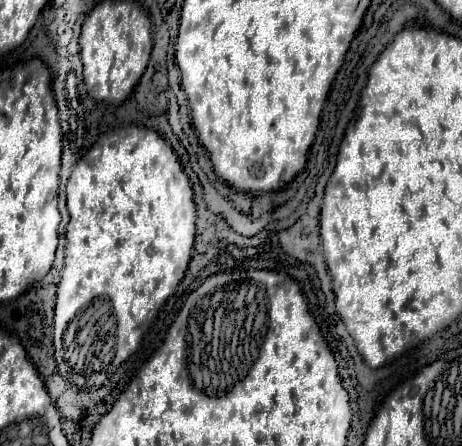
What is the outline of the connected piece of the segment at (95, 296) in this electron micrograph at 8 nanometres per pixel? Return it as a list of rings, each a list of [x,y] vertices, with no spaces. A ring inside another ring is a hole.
[[[137,126],[127,128],[113,128],[111,132],[105,132],[97,144],[73,166],[73,172],[67,182],[67,210],[71,214],[71,220],[67,224],[67,250],[65,250],[65,268],[61,274],[59,290],[57,290],[57,304],[55,304],[55,326],[53,326],[53,346],[55,346],[55,362],[57,372],[67,378],[71,384],[75,384],[81,390],[91,390],[103,386],[115,370],[139,348],[145,332],[157,318],[161,306],[167,302],[169,296],[175,294],[175,288],[183,280],[187,272],[187,264],[191,260],[191,250],[196,235],[196,207],[193,204],[193,192],[189,186],[189,180],[179,164],[177,154],[171,150],[171,146],[153,130],[139,130]]]

